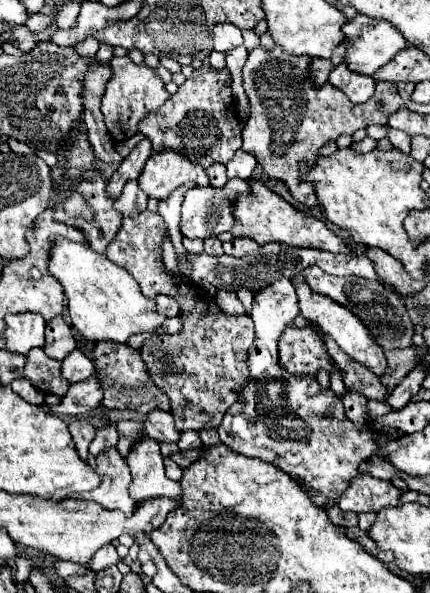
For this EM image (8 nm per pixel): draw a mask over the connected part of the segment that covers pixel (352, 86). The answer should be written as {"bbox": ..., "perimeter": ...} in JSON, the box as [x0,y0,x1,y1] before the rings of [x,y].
{"bbox":[330,63,374,103],"perimeter":[[[340,63],[330,73],[330,85],[340,89],[352,103],[366,103],[374,93],[374,81],[368,75],[356,75],[348,71],[344,63]]]}

